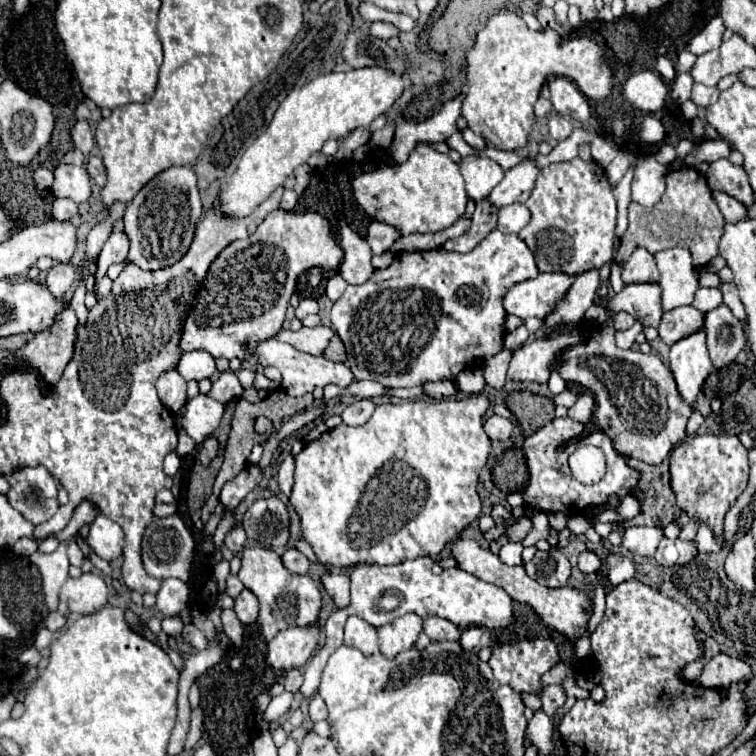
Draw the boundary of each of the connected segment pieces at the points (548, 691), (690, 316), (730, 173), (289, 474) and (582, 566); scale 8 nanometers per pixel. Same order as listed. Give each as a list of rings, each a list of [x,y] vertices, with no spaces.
[[[556,684],[556,686],[546,686],[544,692],[542,692],[542,710],[554,718],[554,714],[564,706],[566,702],[566,690]]]
[[[680,306],[676,310],[668,310],[662,316],[662,322],[658,326],[660,338],[672,346],[680,338],[696,332],[704,326],[704,314],[692,306]]]
[[[720,158],[710,164],[706,170],[706,180],[710,190],[720,190],[736,200],[740,200],[744,206],[750,206],[754,202],[754,194],[750,188],[750,178],[744,170],[744,166],[732,164],[728,158]]]
[[[288,454],[284,458],[284,462],[280,464],[278,482],[280,482],[280,490],[288,496],[292,492],[292,486],[294,486],[294,454]]]
[[[586,550],[578,558],[578,570],[584,572],[584,574],[594,574],[600,566],[602,566],[602,562],[600,562],[600,558],[594,552],[588,552]]]

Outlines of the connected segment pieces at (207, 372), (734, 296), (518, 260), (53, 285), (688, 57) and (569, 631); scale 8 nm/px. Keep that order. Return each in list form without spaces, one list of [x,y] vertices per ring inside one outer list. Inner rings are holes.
[[[192,350],[180,358],[176,370],[184,380],[202,380],[210,378],[216,372],[216,364],[208,352]]]
[[[730,282],[730,284],[722,284],[720,290],[722,290],[722,294],[724,294],[724,304],[732,310],[732,314],[734,314],[738,320],[746,322],[748,316],[746,316],[746,310],[744,310],[742,300],[740,300],[740,296],[738,296],[736,284],[734,284],[734,282]]]
[[[492,230],[468,254],[448,252],[444,248],[426,252],[404,252],[384,270],[374,270],[368,282],[348,286],[340,300],[334,302],[330,320],[342,338],[348,360],[344,362],[354,378],[374,380],[382,386],[420,386],[424,380],[454,380],[456,374],[474,362],[482,362],[502,350],[504,318],[502,296],[514,284],[536,278],[536,260],[518,234]]]
[[[56,264],[50,268],[46,286],[54,296],[64,296],[74,282],[80,280],[80,266],[74,264]]]
[[[684,50],[684,52],[678,56],[678,66],[676,66],[676,70],[678,70],[678,72],[688,72],[688,70],[694,66],[694,62],[696,62],[696,56],[694,56],[694,54],[688,54],[688,50]]]
[[[458,538],[458,540],[454,540],[452,542],[452,558],[458,562],[460,570],[464,570],[468,574],[474,574],[476,578],[480,578],[484,582],[500,586],[516,602],[532,606],[532,610],[544,620],[544,624],[548,624],[554,630],[558,630],[560,634],[564,634],[570,642],[576,642],[578,638],[582,638],[584,634],[588,634],[588,622],[590,622],[592,612],[594,612],[592,610],[594,602],[592,602],[592,598],[584,590],[570,588],[570,586],[564,586],[564,588],[546,588],[546,586],[540,586],[536,580],[528,578],[528,574],[526,574],[526,570],[524,570],[522,564],[520,566],[506,566],[496,554],[492,554],[486,548],[482,548],[472,538]]]

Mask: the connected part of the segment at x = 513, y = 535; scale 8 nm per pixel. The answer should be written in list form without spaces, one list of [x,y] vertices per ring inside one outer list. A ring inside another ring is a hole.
[[[524,516],[524,518],[518,518],[512,526],[508,526],[504,534],[508,536],[510,542],[520,542],[530,530],[532,530],[532,520],[528,516]]]

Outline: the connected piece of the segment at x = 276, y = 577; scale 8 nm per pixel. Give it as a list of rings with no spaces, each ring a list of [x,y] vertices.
[[[252,546],[242,550],[242,568],[238,572],[242,584],[252,590],[260,602],[258,622],[266,640],[272,640],[282,628],[288,626],[314,626],[320,620],[322,596],[310,576],[290,574],[282,564],[282,558],[264,546]]]

